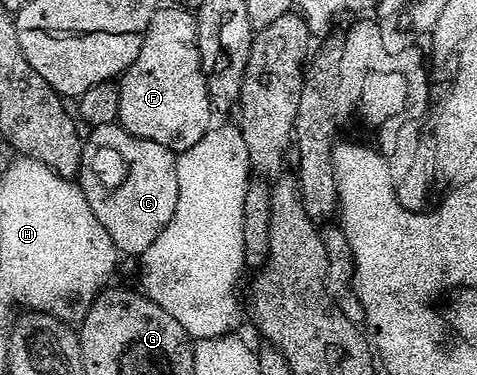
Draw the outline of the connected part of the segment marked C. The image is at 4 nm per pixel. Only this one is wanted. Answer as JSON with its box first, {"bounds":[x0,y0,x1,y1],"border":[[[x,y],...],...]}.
{"bounds":[79,122,179,257],"border":[[[120,122],[99,125],[88,133],[81,145],[79,186],[83,197],[118,252],[139,257],[175,213],[175,201],[179,201],[177,155],[155,141],[135,137]]]}

